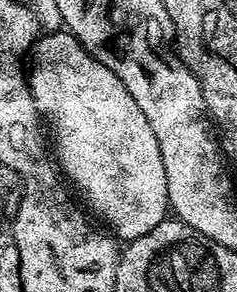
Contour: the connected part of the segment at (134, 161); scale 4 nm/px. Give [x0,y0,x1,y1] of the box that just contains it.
[29,29,168,241]

